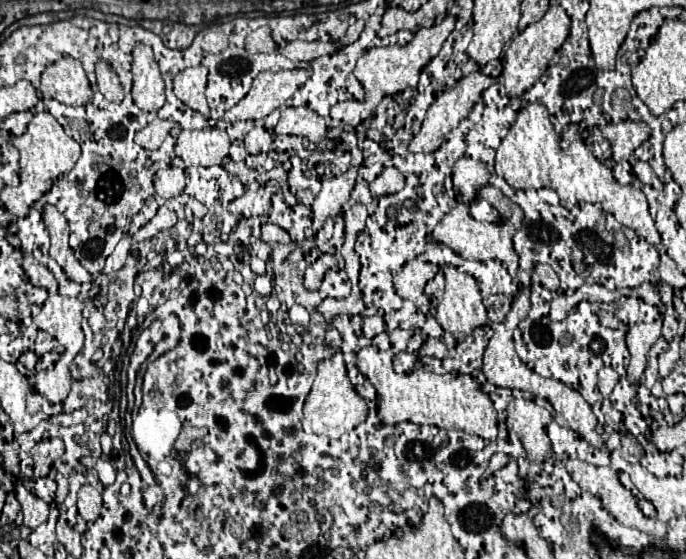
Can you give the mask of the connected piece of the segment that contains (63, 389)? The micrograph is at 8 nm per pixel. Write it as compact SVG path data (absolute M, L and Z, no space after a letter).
M54 364L53 369L39 371L32 376L36 376L36 388L43 391L45 398L66 399L71 386L71 376L68 370L62 370L60 366Z

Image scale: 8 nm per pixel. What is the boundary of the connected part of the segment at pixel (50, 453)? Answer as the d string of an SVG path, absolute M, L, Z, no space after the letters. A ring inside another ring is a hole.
M61 438L37 443L31 450L34 462L34 477L36 479L48 476L53 463L65 452Z

